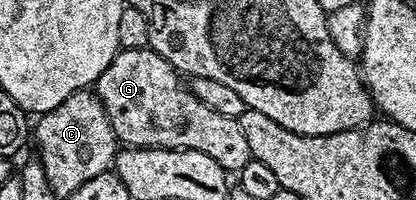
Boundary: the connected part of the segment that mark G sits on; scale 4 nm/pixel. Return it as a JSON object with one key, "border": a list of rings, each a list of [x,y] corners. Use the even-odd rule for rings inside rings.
{"border":[[[121,48],[110,66],[102,70],[95,82],[94,91],[102,102],[110,118],[110,126],[121,145],[130,148],[198,150],[202,154],[210,154],[210,158],[214,158],[214,162],[218,162],[218,166],[222,166],[229,174],[240,173],[242,166],[253,160],[250,142],[246,142],[246,134],[242,134],[239,119],[218,114],[218,110],[206,106],[206,102],[192,93],[191,87],[185,83],[174,65],[166,62],[166,58],[162,58],[162,54],[158,54],[153,48]]]}

